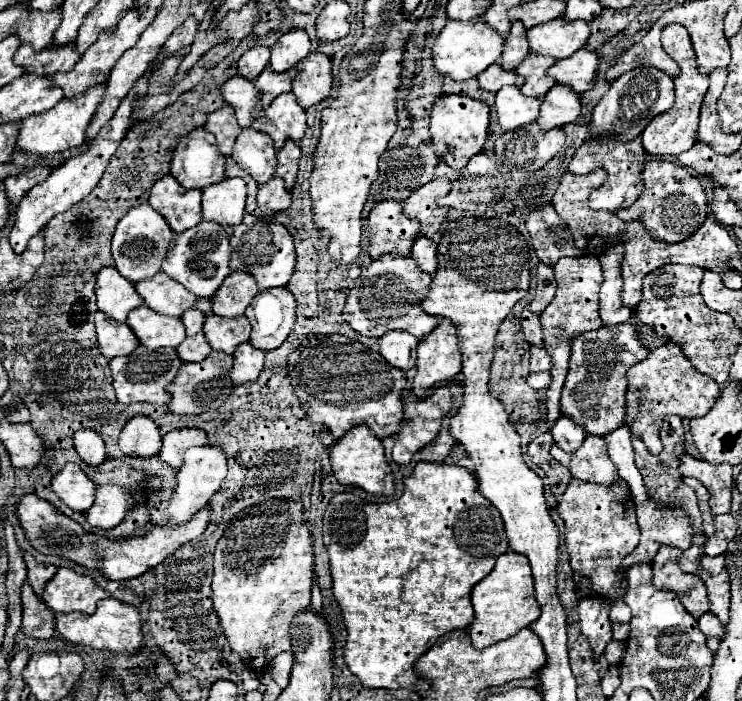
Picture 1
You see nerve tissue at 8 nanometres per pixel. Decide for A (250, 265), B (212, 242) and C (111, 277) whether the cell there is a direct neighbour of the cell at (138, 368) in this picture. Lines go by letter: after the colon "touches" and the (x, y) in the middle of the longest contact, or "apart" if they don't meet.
A: apart
B: apart
C: apart

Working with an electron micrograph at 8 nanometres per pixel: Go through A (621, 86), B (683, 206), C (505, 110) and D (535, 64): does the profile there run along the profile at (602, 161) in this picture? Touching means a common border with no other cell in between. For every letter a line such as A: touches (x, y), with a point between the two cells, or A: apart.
A: touches (614, 138)
B: touches (641, 192)
C: apart
D: apart

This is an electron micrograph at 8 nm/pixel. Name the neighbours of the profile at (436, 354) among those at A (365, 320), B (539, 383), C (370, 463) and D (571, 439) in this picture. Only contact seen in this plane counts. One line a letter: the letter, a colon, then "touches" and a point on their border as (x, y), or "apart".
A: touches (431, 331)
B: apart
C: apart
D: apart

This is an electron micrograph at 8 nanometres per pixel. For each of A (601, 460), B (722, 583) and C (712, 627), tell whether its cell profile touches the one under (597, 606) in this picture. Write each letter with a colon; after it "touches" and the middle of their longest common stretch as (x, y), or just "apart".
A: apart
B: apart
C: apart

